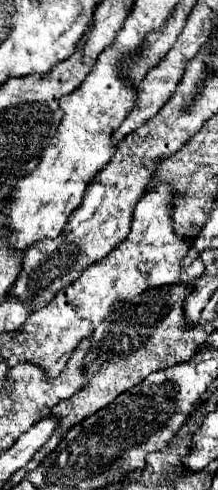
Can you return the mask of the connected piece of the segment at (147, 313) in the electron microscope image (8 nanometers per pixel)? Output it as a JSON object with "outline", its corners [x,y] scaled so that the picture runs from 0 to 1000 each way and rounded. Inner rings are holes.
{"outline":[[[862,582],[670,594],[523,631],[431,671],[422,704],[385,729],[394,786],[312,814],[330,831],[239,831],[229,839],[229,847],[266,855],[266,876],[312,880],[349,863],[376,863],[394,851],[514,822],[541,806],[661,778],[679,761],[771,753],[881,729],[908,704],[890,704],[890,684],[853,671],[835,643],[835,610],[853,606],[853,594]]]}

